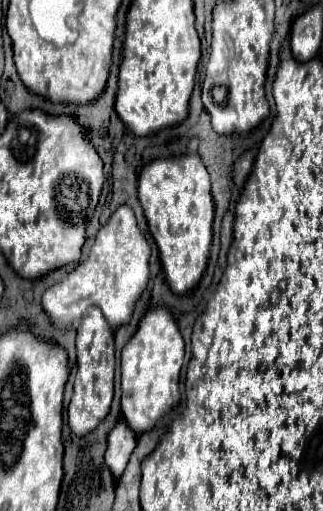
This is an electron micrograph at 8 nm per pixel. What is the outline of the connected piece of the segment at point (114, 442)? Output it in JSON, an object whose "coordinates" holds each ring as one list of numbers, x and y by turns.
{"coordinates":[[120,421,110,431,108,449,106,449,106,465,110,467,110,471,116,477,122,475,122,471,126,469,126,463,130,461,130,455,132,455,136,443,138,443,136,433,124,421]]}

